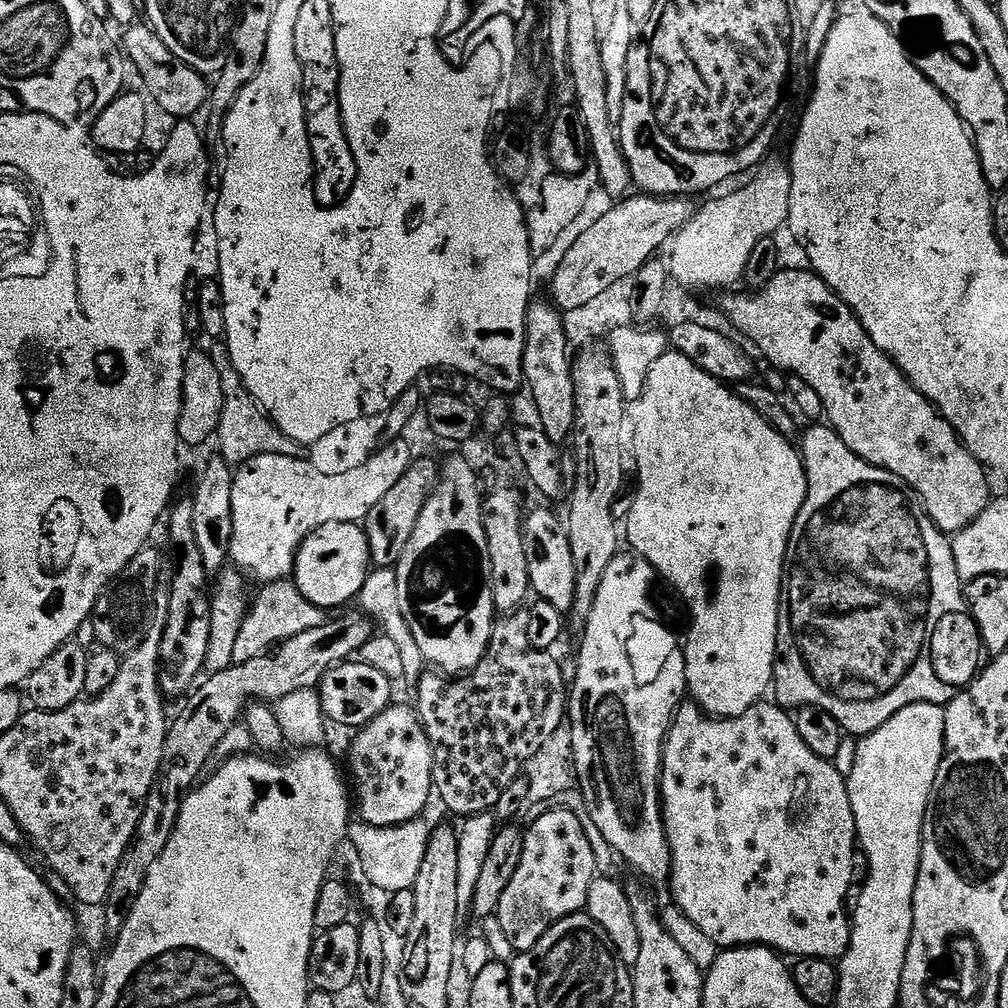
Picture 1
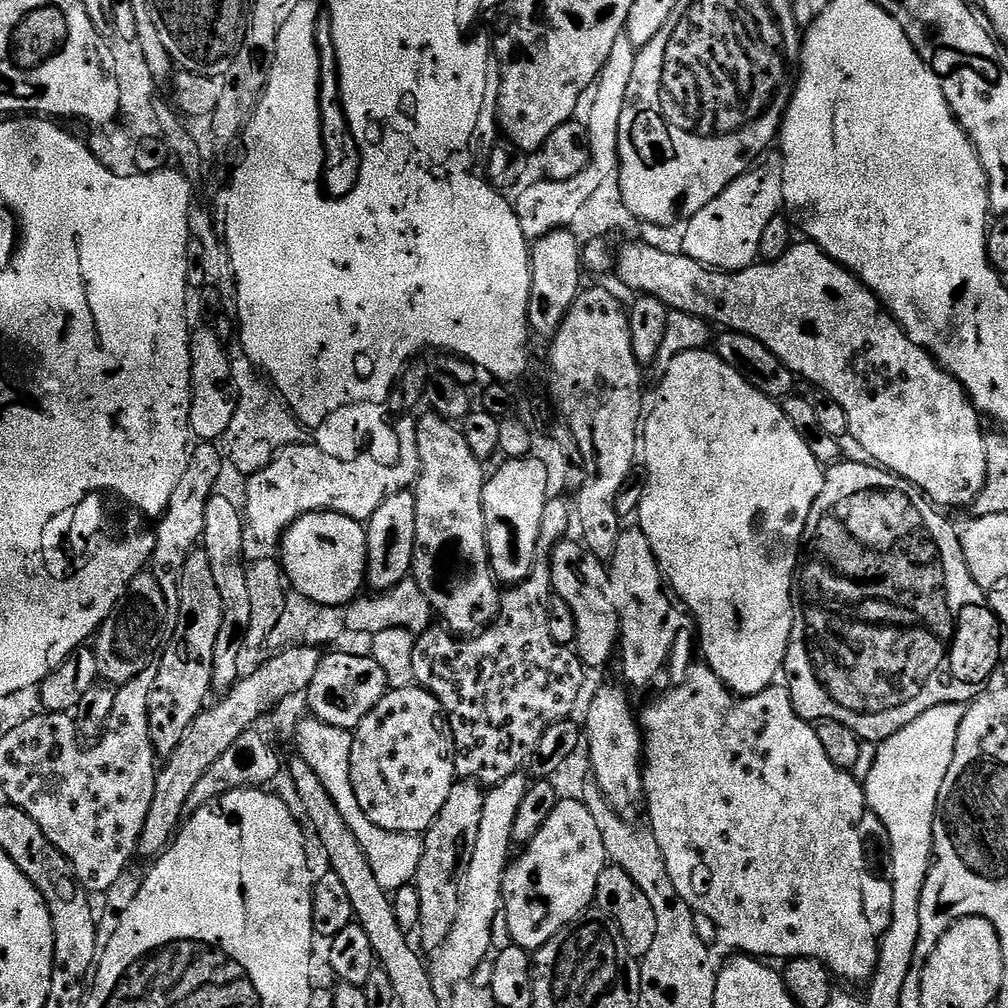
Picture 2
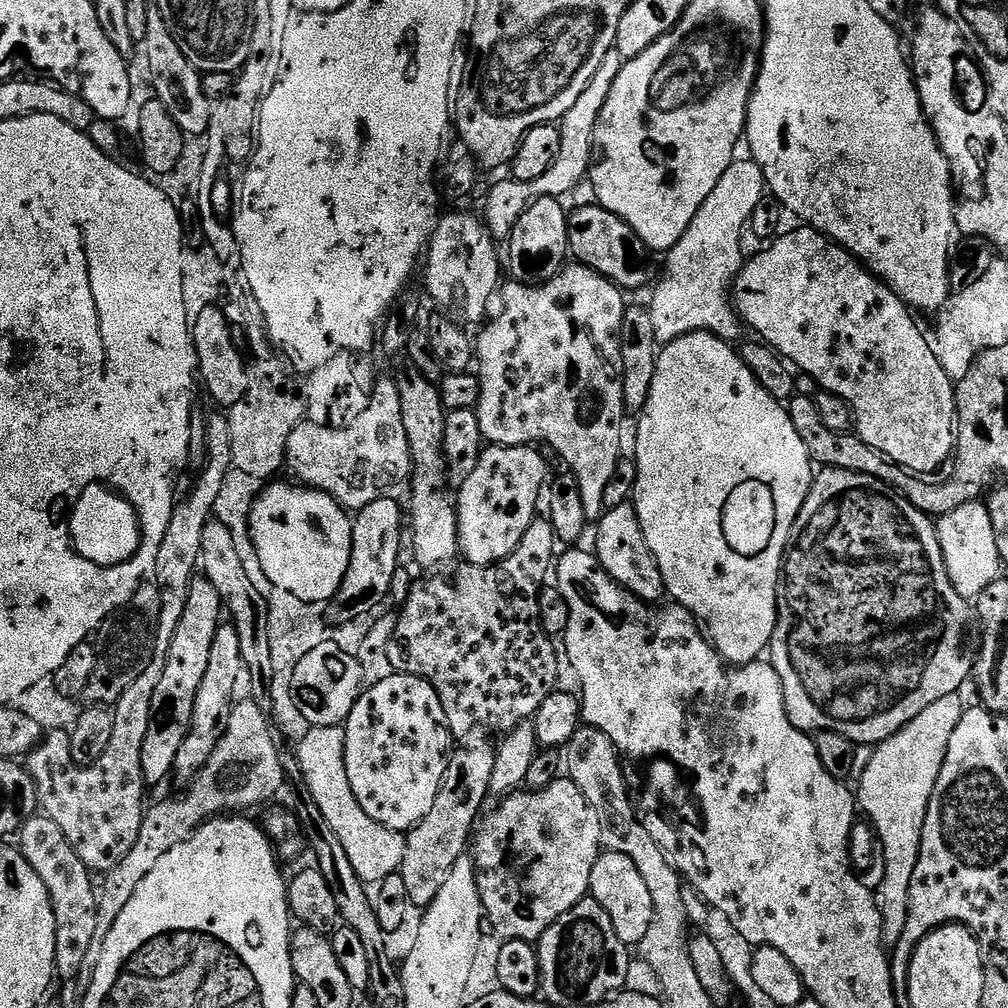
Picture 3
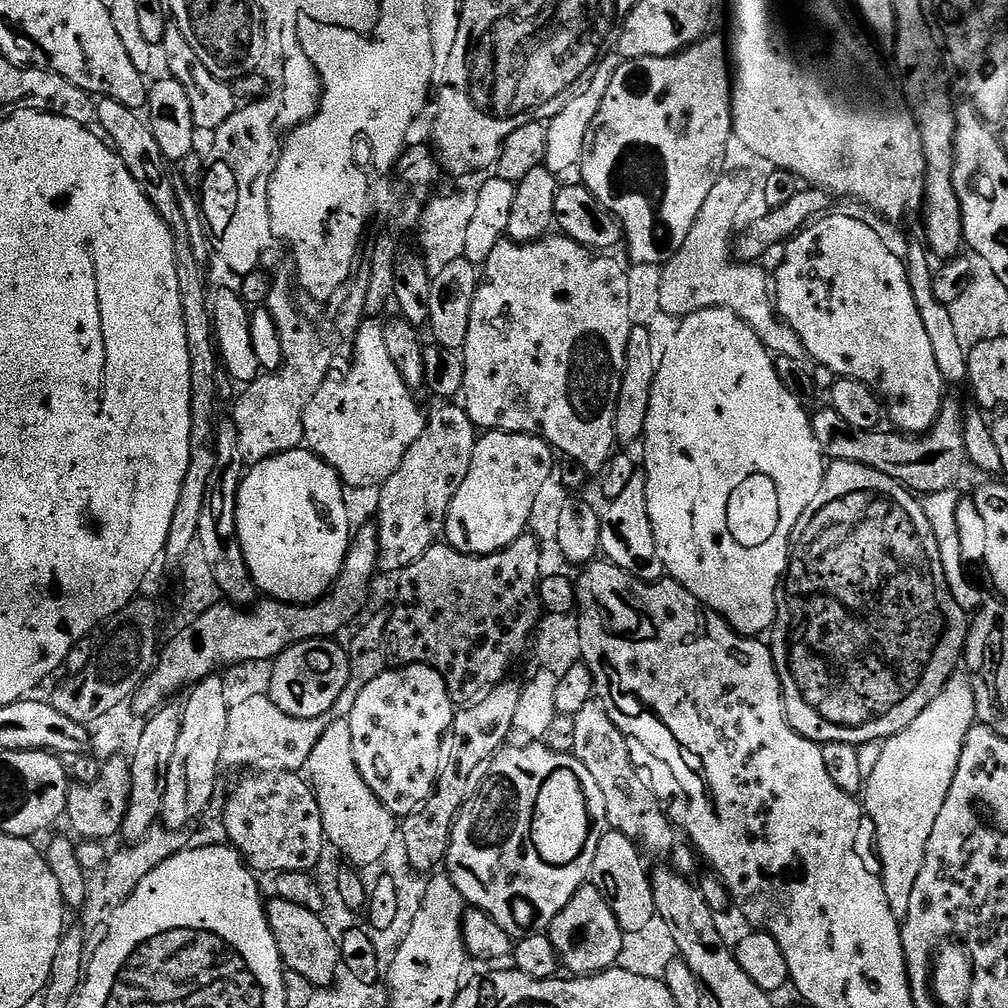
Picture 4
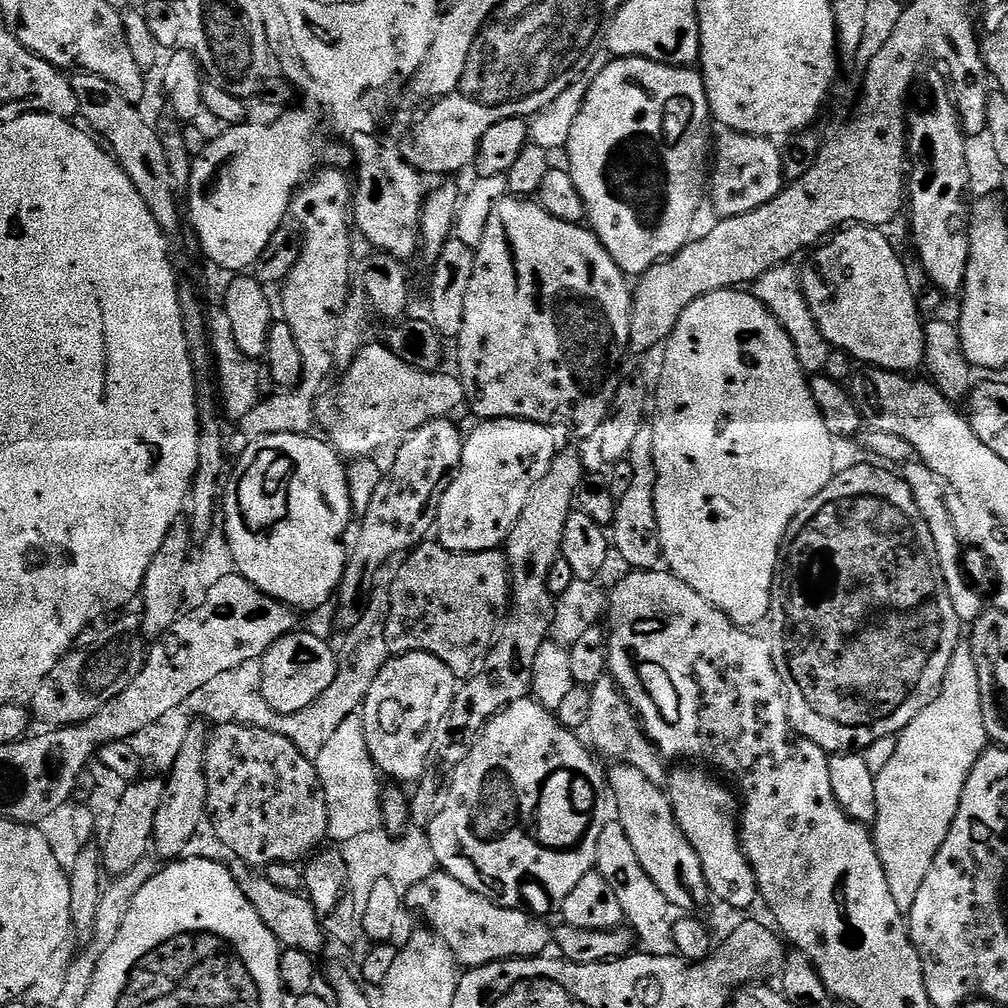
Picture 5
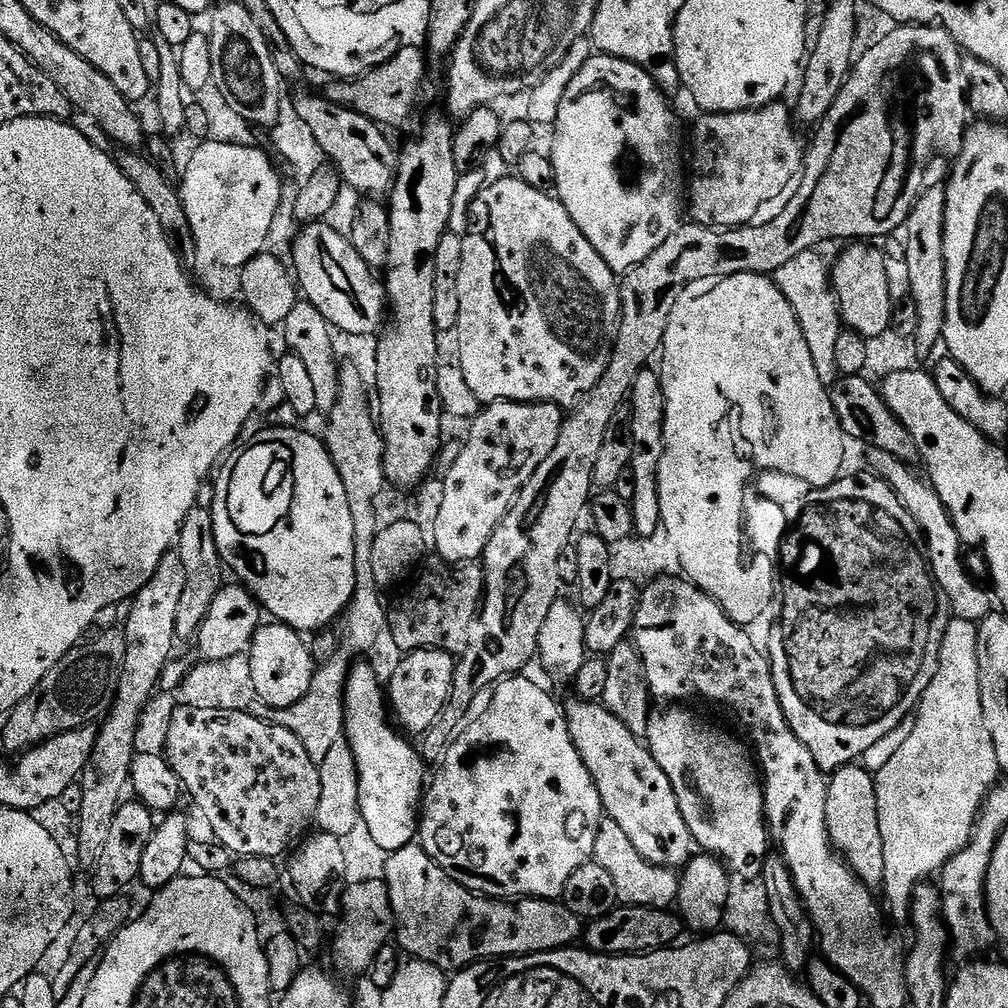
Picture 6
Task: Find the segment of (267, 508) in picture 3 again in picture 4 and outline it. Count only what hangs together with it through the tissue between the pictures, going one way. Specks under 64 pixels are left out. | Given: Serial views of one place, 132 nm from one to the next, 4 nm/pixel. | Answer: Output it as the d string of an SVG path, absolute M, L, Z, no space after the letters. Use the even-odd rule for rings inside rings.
M304 446L266 458L260 464L251 465L245 471L243 480L240 481L240 488L237 490L237 534L242 546L242 554L246 558L246 566L252 575L252 580L265 597L273 600L283 600L286 604L311 604L319 600L335 584L344 565L344 559L348 553L348 545L351 544L354 535L354 524L348 521L348 508L344 505L344 492L346 493L346 488L340 479L340 475L322 457L315 456L311 450Z

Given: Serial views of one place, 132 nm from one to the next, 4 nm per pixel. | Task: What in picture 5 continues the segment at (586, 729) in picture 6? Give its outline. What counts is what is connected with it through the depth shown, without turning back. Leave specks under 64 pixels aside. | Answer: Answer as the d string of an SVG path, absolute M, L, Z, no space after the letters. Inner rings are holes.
M627 766L613 767L612 796L616 799L618 822L624 827L626 838L630 838L630 846L634 846L634 854L646 870L646 874L662 890L669 905L684 904L691 898L688 888L705 887L704 871L700 865L700 855L684 836L676 815L672 812L669 793L663 787L655 785L642 774L642 770Z

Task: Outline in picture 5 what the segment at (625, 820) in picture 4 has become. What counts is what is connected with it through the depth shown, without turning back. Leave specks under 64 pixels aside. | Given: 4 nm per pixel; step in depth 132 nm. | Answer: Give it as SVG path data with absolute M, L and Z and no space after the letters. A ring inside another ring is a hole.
M605 674L598 683L592 685L590 695L590 718L586 732L592 735L591 747L597 753L600 751L606 759L616 760L612 762L617 765L642 770L642 774L645 774L650 782L663 788L667 787L670 782L670 770L665 766L665 757L660 755L659 748L648 738L635 709L624 698L611 675Z

